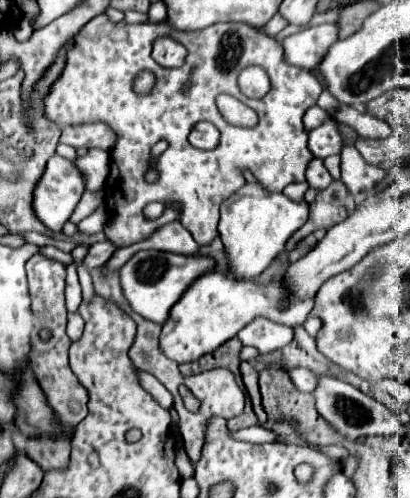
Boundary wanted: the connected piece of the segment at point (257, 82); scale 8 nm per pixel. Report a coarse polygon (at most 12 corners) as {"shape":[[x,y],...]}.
{"shape":[[245,70],[239,88],[249,98],[269,92],[265,70]]}

